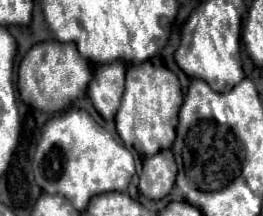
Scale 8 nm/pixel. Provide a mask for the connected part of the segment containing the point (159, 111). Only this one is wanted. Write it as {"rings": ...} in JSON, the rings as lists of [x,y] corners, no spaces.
{"rings":[[[150,61],[130,65],[126,69],[126,91],[122,105],[116,113],[116,129],[126,147],[134,147],[140,155],[154,155],[168,149],[174,143],[174,129],[178,123],[178,111],[182,103],[182,89],[178,77],[164,65],[152,65]]]}

